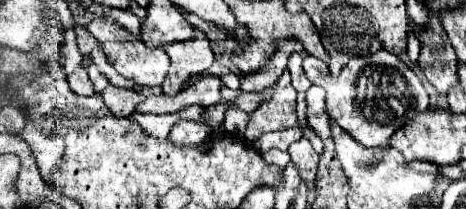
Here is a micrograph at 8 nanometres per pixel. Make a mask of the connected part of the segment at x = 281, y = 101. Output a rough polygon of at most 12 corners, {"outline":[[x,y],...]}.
{"outline":[[284,71],[272,99],[262,103],[244,137],[256,143],[262,133],[290,127],[296,117],[296,89]]}

